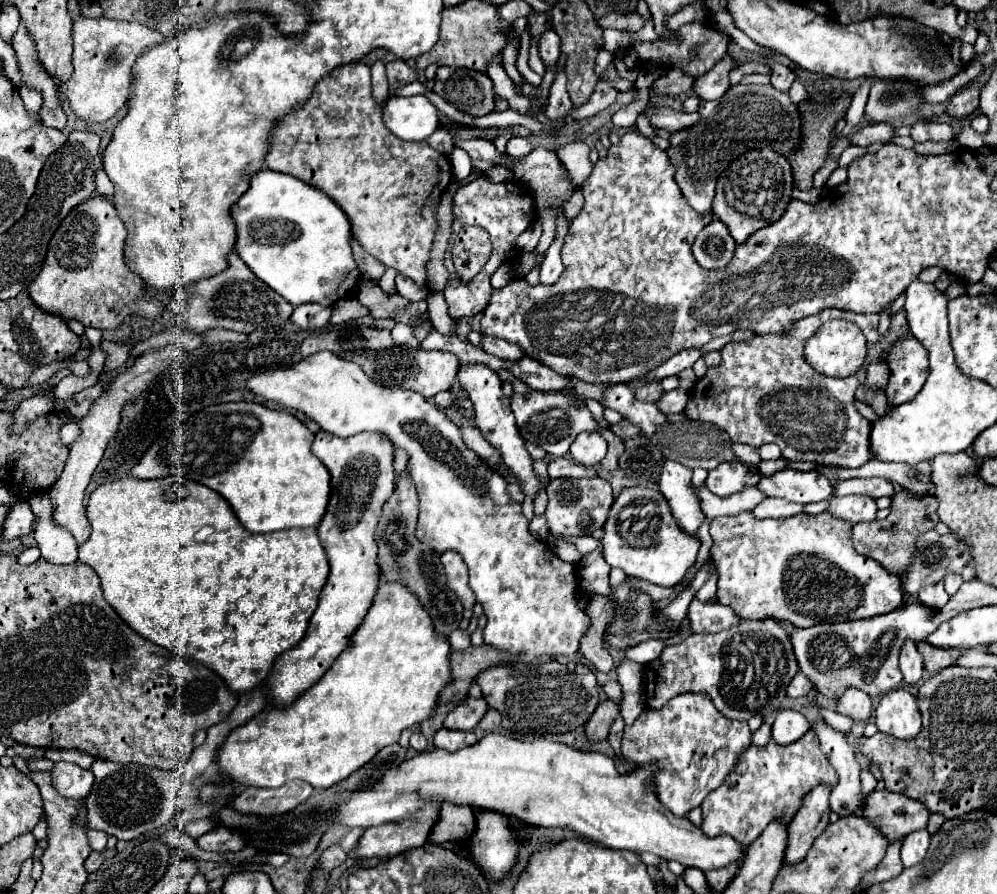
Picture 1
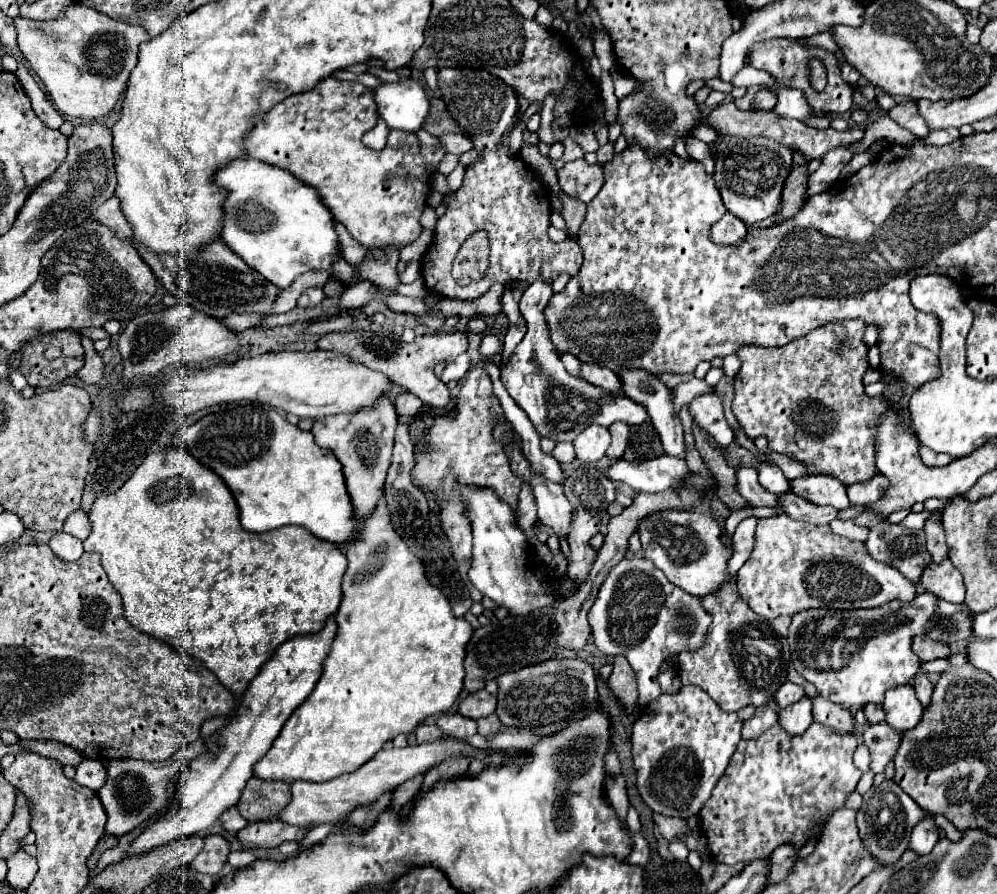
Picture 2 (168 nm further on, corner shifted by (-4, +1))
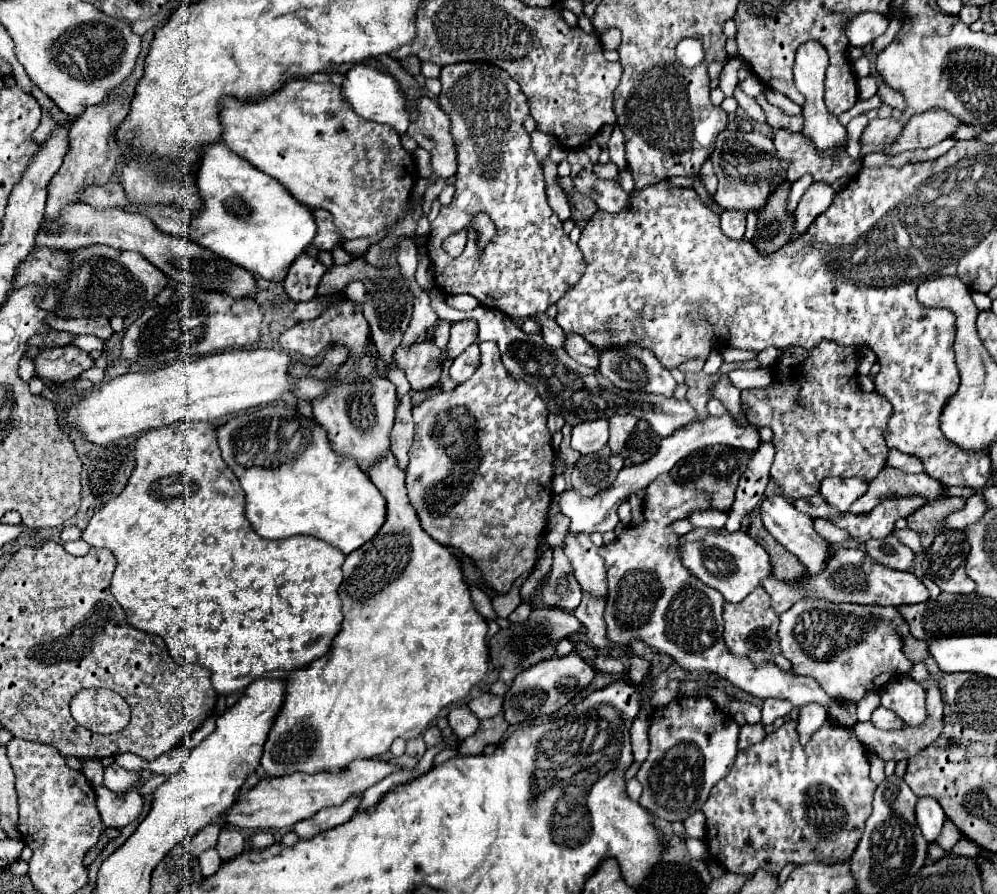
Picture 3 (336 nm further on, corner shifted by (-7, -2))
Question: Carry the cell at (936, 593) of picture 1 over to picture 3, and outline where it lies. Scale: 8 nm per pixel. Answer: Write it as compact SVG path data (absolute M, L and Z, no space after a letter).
M949 530L935 538L923 558L923 576L933 580L941 592L947 594L971 594L973 582L963 572L967 558L967 540L963 532Z

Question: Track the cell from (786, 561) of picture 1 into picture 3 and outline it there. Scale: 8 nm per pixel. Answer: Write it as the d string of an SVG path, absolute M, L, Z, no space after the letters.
M833 548L827 558L823 572L811 574L809 570L793 582L777 580L773 574L763 578L763 590L771 596L773 612L779 616L789 610L797 600L825 600L833 604L881 604L881 606L903 606L903 604L919 604L929 598L927 588L913 572L895 572L867 556L861 548Z

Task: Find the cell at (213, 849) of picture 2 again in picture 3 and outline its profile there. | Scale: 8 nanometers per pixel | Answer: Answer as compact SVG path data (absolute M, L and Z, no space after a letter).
M223 830L221 836L219 836L219 842L217 842L215 850L219 852L219 858L223 862L227 862L227 860L233 860L235 856L239 856L239 852L243 852L243 846L245 846L243 834Z

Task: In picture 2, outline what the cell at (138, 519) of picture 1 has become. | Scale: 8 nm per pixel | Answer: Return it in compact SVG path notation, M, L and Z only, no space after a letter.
M180 443L144 457L142 465L136 467L132 477L114 495L102 495L94 501L88 517L92 523L92 533L88 535L88 539L84 539L84 549L98 551L102 555L102 565L108 573L108 579L116 587L116 591L122 595L126 621L130 625L134 625L136 629L162 639L164 643L168 643L176 651L190 655L194 659L200 659L220 679L220 683L228 691L232 691L234 695L242 695L246 691L250 681L258 675L260 667L276 653L276 649L284 641L298 637L298 635L318 633L326 625L326 621L338 611L338 605L342 599L340 581L342 581L342 575L346 571L346 557L344 557L342 549L336 547L334 543L328 543L324 539L314 537L308 529L296 527L296 525L282 527L280 533L256 535L256 533L244 531L240 521L238 521L238 505L236 505L230 489L224 485L222 477L212 473L212 469L208 469L200 461L196 461L196 457L192 457L192 453L182 449Z

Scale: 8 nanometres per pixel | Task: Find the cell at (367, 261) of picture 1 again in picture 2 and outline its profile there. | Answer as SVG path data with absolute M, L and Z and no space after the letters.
M334 221L334 231L336 231L338 241L340 241L340 255L342 255L350 265L360 265L360 263L364 261L364 257L366 257L366 249L364 249L358 241L354 241L354 239L350 237L350 233L346 231L346 227L344 227L342 223Z

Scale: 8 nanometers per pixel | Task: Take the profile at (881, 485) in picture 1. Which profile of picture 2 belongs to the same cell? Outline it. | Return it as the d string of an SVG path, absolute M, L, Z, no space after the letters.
M876 473L872 479L848 485L848 497L852 505L868 505L878 501L888 489L888 479L882 473Z

